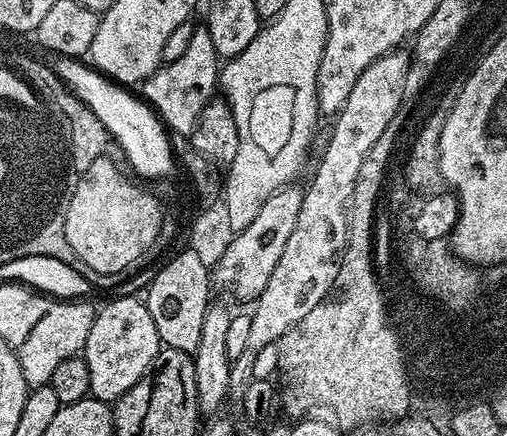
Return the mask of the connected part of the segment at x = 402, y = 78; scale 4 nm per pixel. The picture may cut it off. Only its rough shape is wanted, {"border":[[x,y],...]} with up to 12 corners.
{"border":[[412,60],[363,71],[336,114],[294,232],[230,362],[240,407],[256,354],[338,276],[354,181],[402,110]]}

